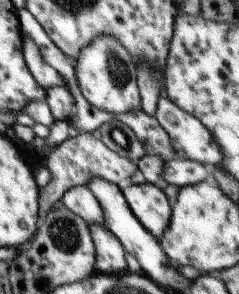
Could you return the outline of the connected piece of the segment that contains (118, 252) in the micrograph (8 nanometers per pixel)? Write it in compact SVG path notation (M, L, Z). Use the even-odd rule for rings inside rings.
M89 224L89 229L95 247L96 272L115 276L126 273L126 251L116 235L102 224Z

